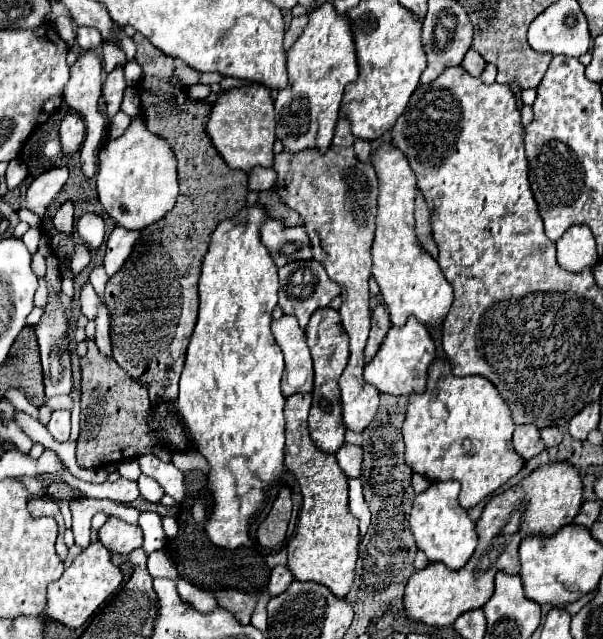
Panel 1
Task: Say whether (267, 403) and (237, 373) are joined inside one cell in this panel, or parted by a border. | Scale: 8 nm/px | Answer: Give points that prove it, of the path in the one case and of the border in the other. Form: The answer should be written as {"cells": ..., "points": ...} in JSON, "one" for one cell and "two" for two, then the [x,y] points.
{"cells":"one","points":[[262,404]]}

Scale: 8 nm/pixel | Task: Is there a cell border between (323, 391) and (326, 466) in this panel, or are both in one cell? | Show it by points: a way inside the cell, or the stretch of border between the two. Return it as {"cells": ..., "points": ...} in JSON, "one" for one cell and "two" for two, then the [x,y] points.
{"cells":"two","points":[[312,392],[312,406],[308,417],[308,427],[312,441],[314,441],[316,447],[318,447],[318,449],[321,449],[323,452],[335,454]]}

